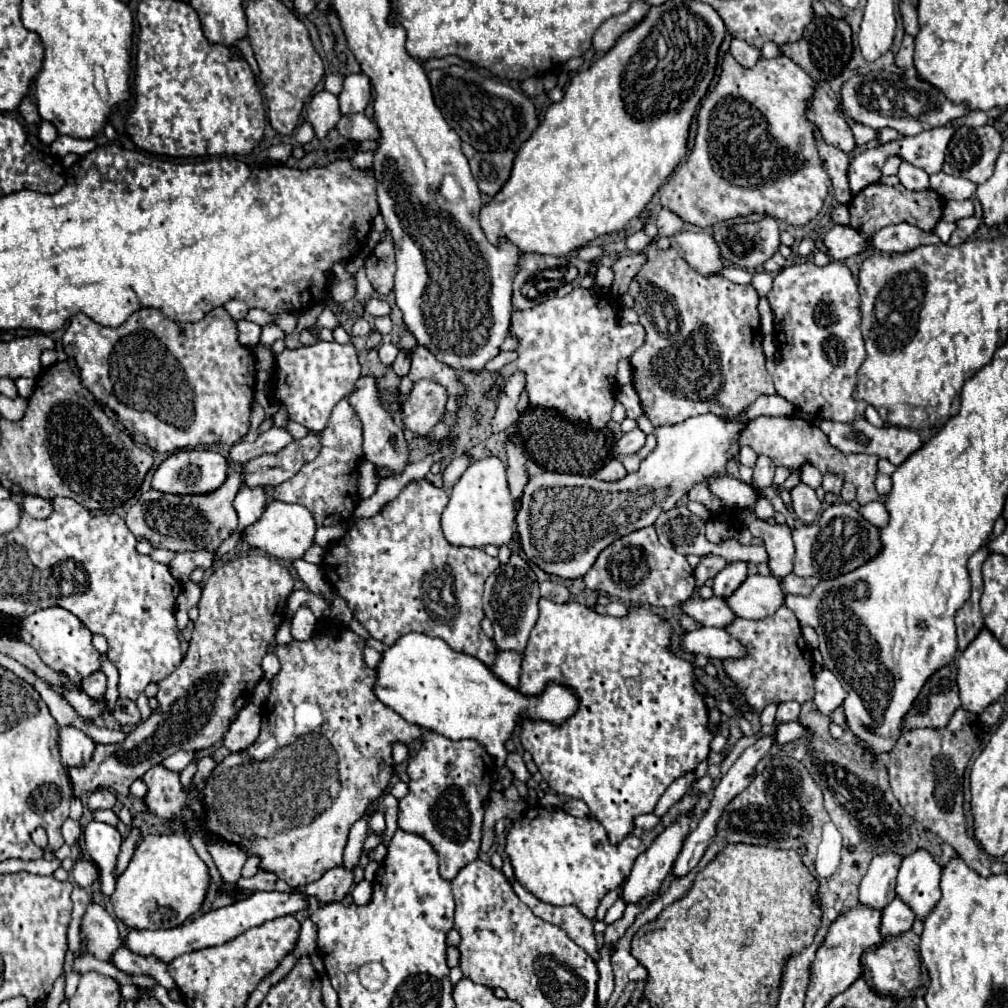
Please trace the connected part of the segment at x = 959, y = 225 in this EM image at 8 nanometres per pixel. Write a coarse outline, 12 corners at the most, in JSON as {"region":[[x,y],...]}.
{"region":[[973,200],[975,213],[956,223],[948,245],[963,243],[980,226],[982,207]]}

